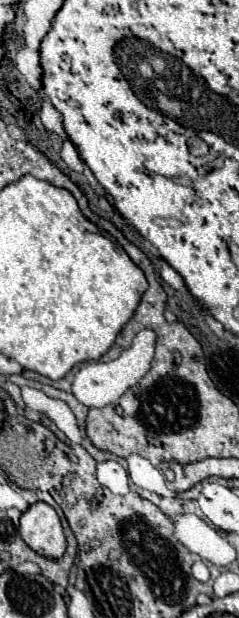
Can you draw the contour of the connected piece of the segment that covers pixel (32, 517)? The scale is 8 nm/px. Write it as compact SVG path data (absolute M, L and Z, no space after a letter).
M46 502L32 504L20 518L22 540L40 556L60 560L66 552L66 538L60 518Z

